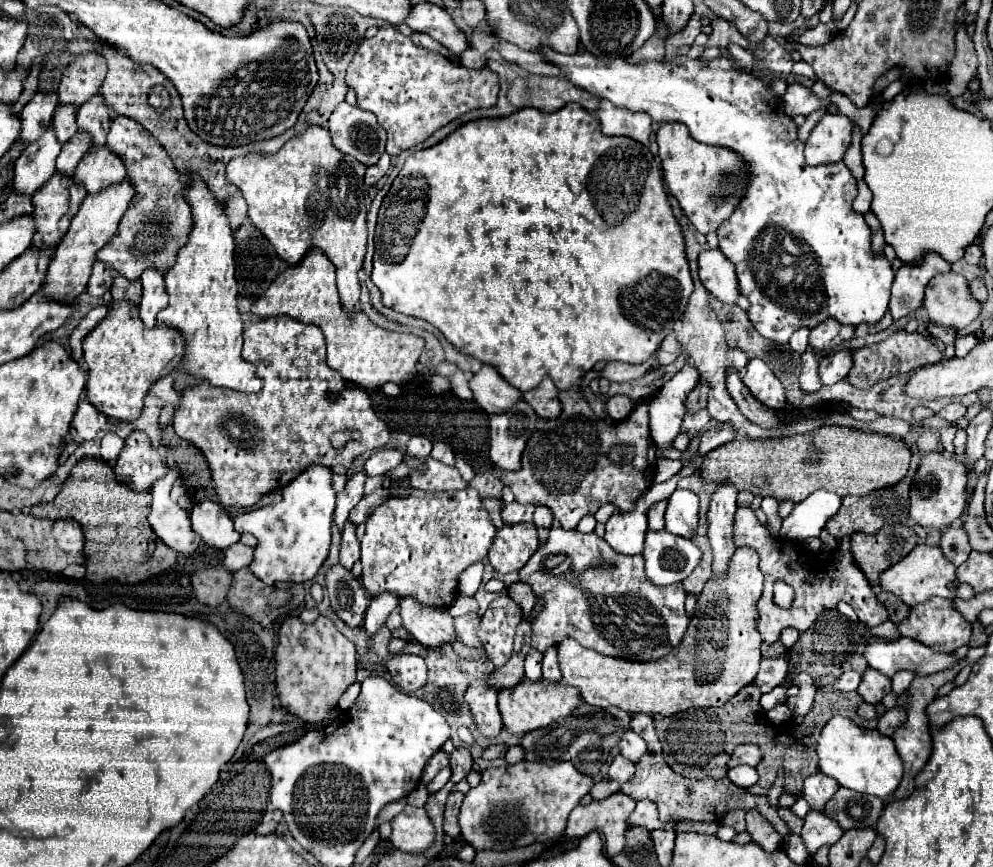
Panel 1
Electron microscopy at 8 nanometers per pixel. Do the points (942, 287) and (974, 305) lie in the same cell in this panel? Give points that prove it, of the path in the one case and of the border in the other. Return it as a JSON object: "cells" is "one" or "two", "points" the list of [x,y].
{"cells":"one","points":[[955,305]]}

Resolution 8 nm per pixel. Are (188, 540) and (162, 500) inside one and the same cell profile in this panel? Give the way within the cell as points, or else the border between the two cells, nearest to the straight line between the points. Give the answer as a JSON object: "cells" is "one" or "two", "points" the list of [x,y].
{"cells":"one","points":[[178,534]]}

